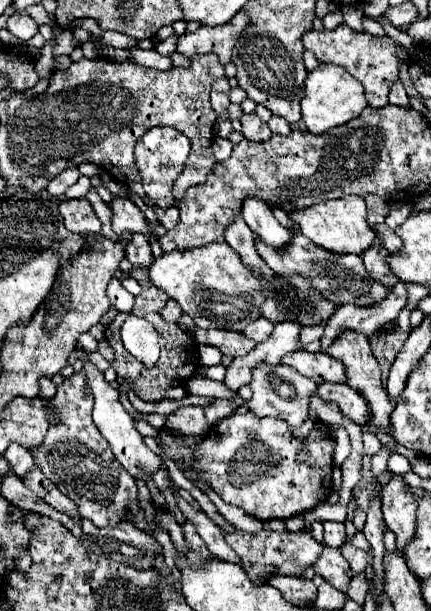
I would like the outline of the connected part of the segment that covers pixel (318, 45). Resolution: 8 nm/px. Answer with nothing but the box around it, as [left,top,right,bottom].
[304,24,400,108]

